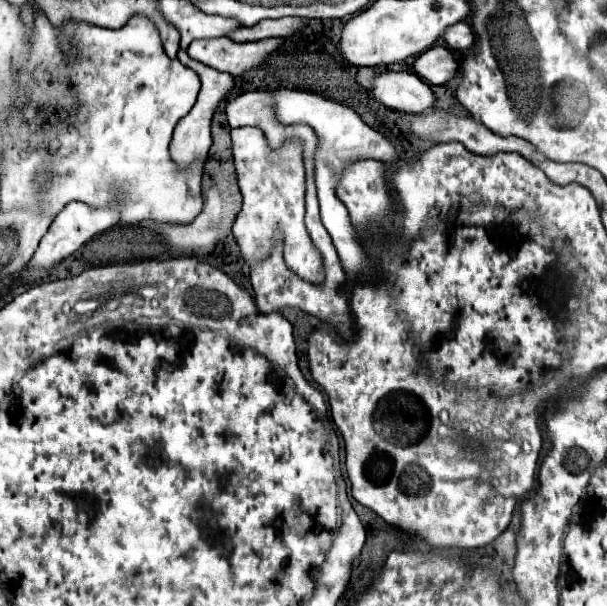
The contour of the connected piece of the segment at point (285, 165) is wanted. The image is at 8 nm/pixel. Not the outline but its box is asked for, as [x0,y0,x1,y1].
[232,126,324,284]

